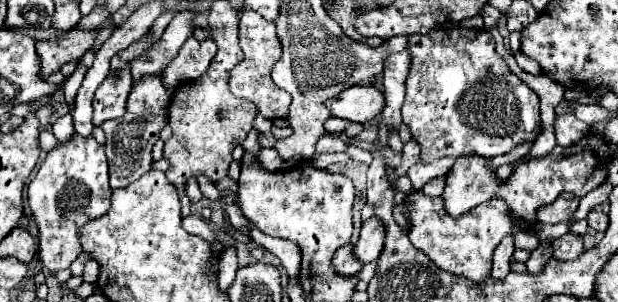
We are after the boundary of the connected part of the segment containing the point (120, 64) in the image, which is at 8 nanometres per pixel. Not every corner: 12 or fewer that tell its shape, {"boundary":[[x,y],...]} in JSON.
{"boundary":[[142,40],[112,58],[108,76],[94,94],[94,126],[126,112],[132,90],[128,60],[152,46]]}

